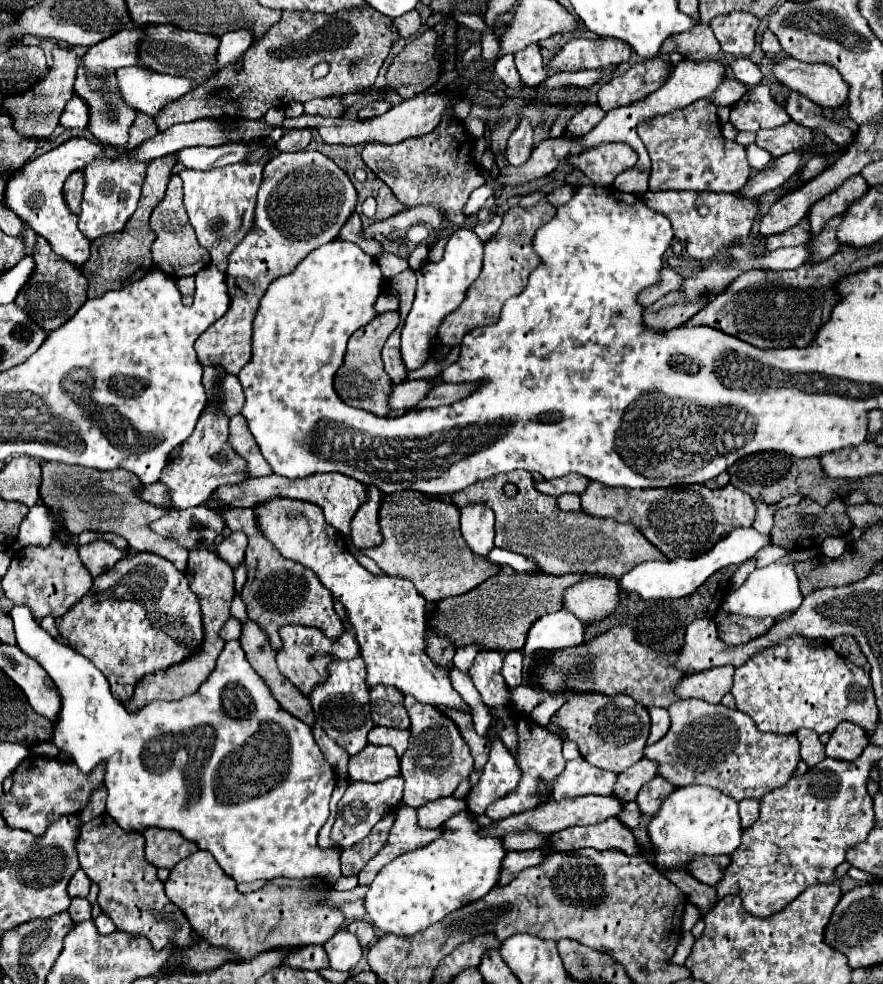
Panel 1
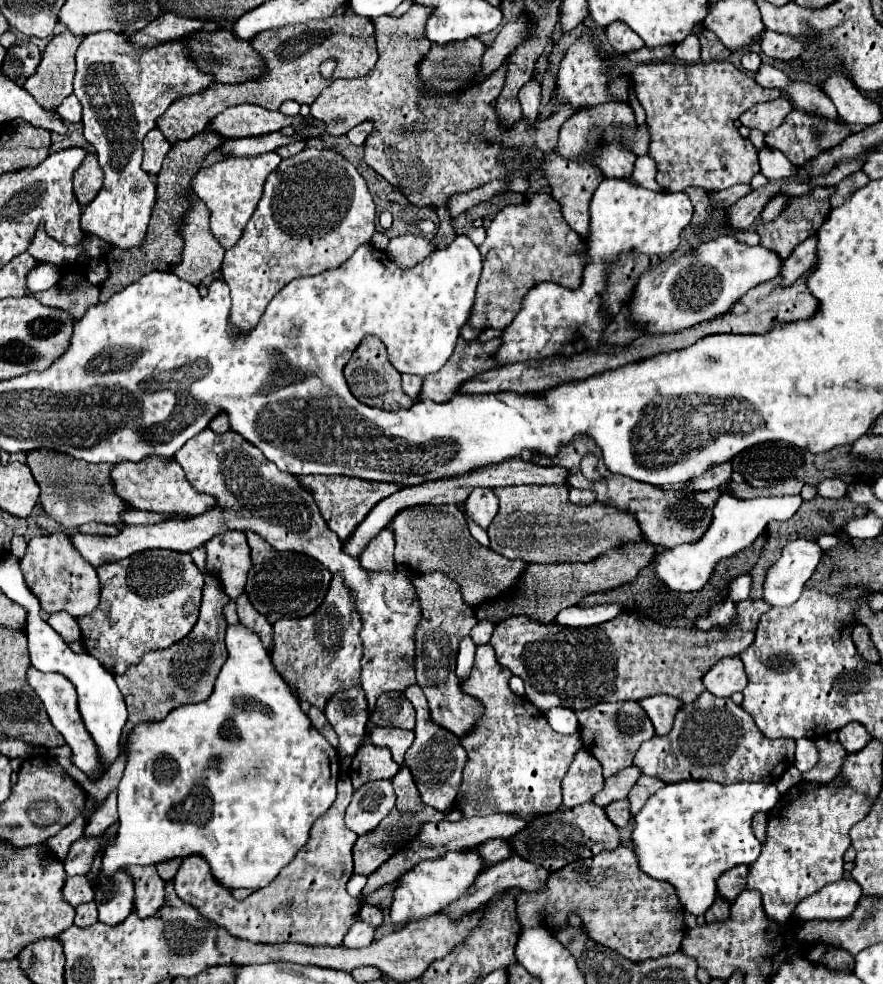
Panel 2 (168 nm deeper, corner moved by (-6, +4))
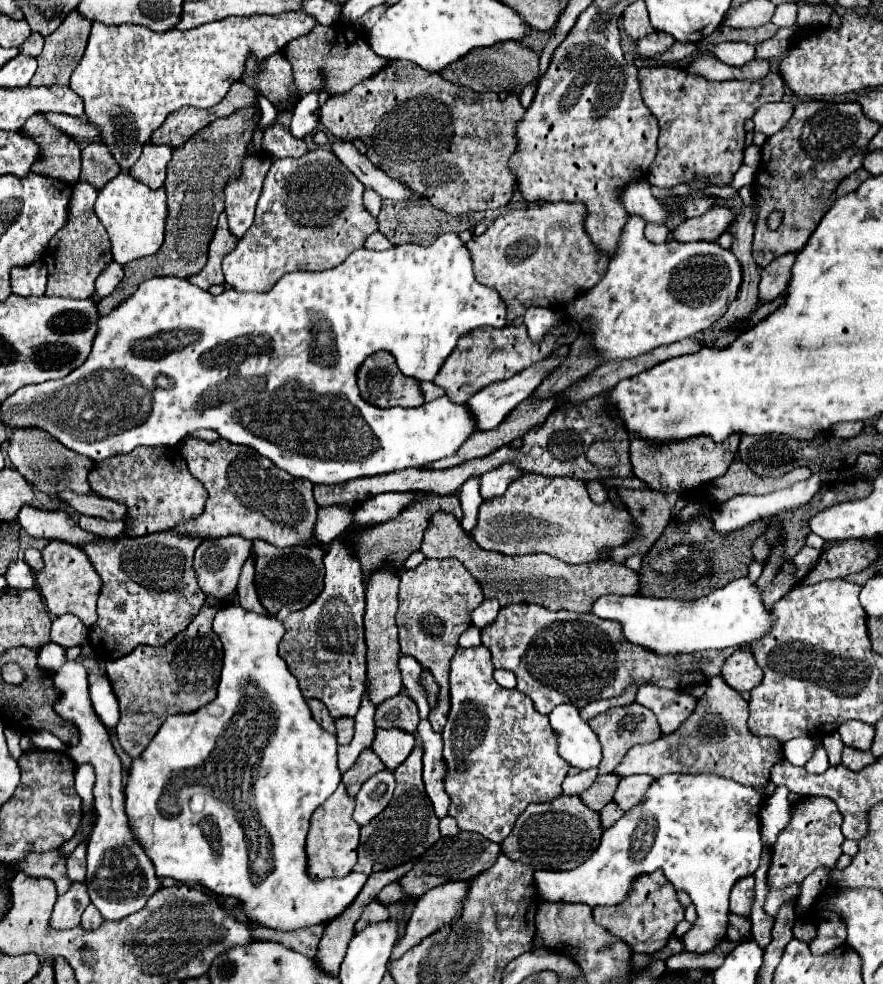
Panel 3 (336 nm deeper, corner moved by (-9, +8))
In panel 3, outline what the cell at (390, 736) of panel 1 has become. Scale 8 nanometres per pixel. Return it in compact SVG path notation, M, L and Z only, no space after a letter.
M398 728L376 730L376 738L372 742L372 750L382 760L386 770L396 770L414 748L414 736L408 732L400 732Z

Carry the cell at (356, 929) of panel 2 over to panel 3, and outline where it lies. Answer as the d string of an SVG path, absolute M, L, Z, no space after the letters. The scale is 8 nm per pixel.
M374 898L362 912L362 918L356 922L356 932L360 932L362 928L366 928L370 922L380 922L380 920L388 920L388 908L384 904L380 904L378 898Z

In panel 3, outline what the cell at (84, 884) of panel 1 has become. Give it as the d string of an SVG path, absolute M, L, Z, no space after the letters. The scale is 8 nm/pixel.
M74 882L70 890L58 896L54 904L54 912L50 916L50 928L54 930L68 930L80 926L80 916L90 904L86 886L82 882Z

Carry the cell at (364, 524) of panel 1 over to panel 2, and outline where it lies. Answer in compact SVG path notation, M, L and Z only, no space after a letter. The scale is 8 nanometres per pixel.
M383 528L367 546L365 552L361 552L359 560L361 566L367 570L393 570L393 550L395 550L395 540L391 528Z

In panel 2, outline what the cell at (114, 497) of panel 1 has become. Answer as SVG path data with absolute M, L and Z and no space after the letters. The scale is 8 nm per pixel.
M33 450L27 454L25 462L39 488L41 488L41 504L47 516L51 516L55 522L63 524L67 530L75 530L81 524L87 522L99 522L99 524L121 524L121 516L129 506L121 496L117 496L111 480L113 464L89 464L85 460L77 460L67 454L59 454L53 450Z

